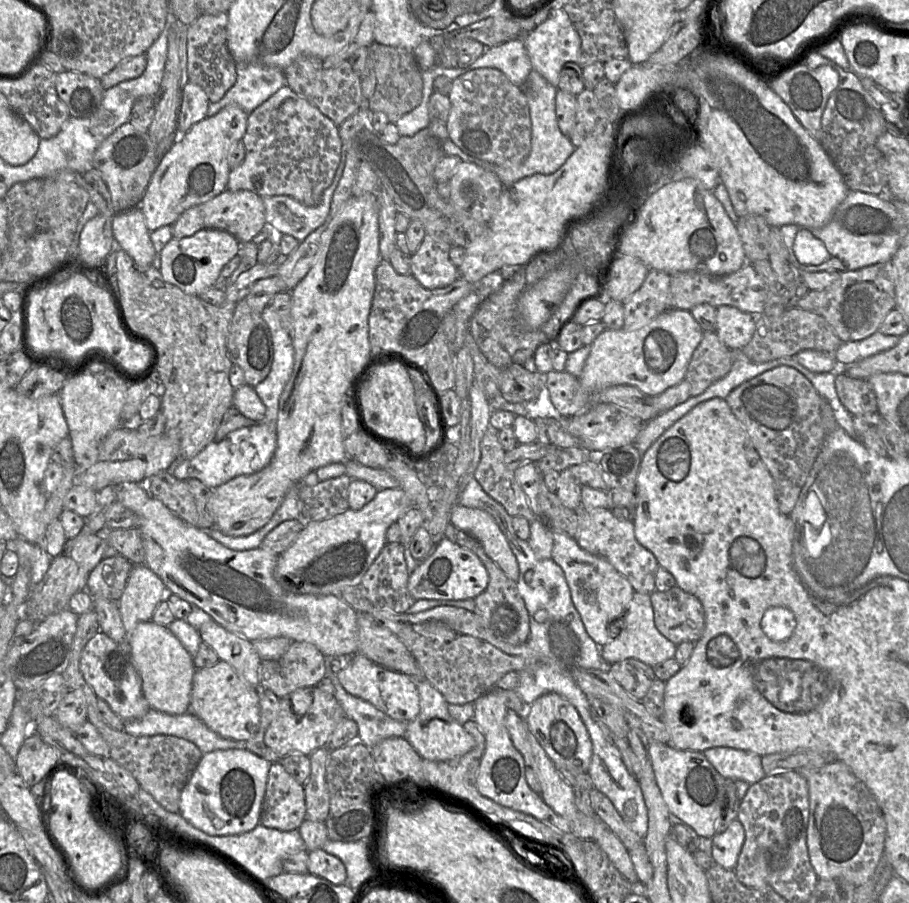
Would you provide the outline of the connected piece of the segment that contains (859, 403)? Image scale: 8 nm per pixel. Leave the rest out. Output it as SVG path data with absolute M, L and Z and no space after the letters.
M837 374L835 389L841 404L853 416L877 413L876 395L867 380Z

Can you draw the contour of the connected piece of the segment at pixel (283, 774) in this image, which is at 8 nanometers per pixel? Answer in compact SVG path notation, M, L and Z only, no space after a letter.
M279 762L272 763L268 772L259 824L281 831L298 829L305 819L305 810L303 785L287 773Z

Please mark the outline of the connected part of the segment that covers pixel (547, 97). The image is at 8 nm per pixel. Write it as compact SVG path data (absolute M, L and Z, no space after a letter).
M533 69L522 87L530 108L532 125L531 149L525 160L515 166L498 166L496 164L480 160L464 153L449 138L443 142L443 150L447 156L458 157L462 162L472 163L495 173L502 184L511 186L514 182L534 174L553 174L555 173L573 154L576 147L570 138L564 135L558 125L556 116L556 94L558 89L552 86L539 72Z

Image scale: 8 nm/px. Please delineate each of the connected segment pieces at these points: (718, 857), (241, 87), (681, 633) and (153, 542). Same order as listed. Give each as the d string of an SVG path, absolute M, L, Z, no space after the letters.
M736 819L721 833L712 837L712 857L716 864L727 870L734 870L739 854L745 841L745 830L743 825Z
M239 63L237 65L237 80L235 84L227 91L222 99L217 102L210 102L207 116L215 116L231 104L237 104L244 111L250 113L285 85L287 84L284 70L265 65Z
M675 586L666 591L650 593L654 614L654 624L657 630L676 646L682 642L695 643L702 635L705 626L705 616L702 604L690 593Z
M123 483L116 489L116 500L139 518L145 550L145 564L174 593L196 606L228 631L251 642L274 637L286 637L293 642L315 645L324 656L349 658L358 653L358 614L345 601L334 595L293 594L286 592L275 580L274 570L279 555L262 547L236 551L224 547L207 531L191 526L171 512L146 490L146 483Z

